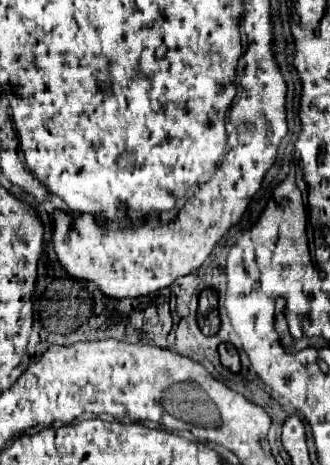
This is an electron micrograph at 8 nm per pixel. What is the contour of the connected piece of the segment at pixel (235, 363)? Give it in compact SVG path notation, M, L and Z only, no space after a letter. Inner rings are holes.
M222 344L220 346L220 362L230 370L230 372L240 372L240 360L238 352L232 344Z

